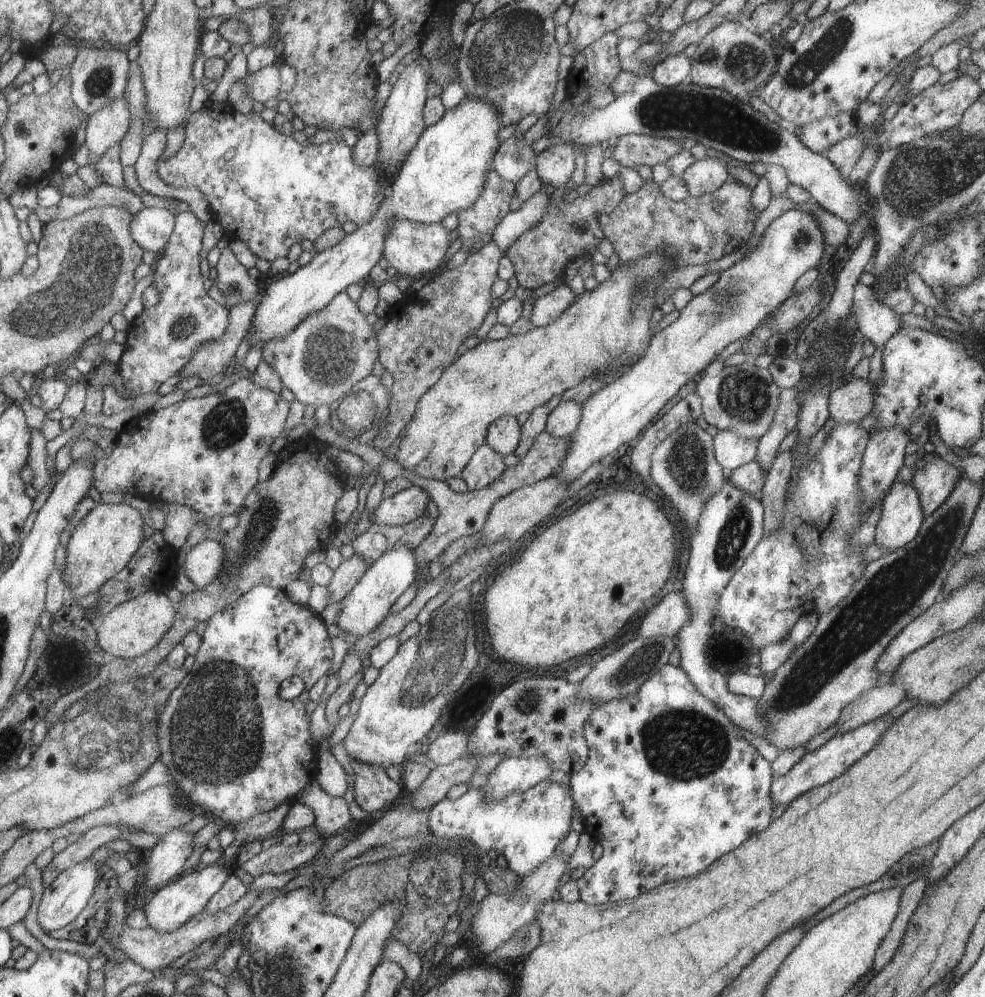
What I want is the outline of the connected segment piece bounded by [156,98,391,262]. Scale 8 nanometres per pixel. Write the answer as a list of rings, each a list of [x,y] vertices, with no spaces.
[[[208,98],[202,108],[192,114],[185,127],[185,140],[176,154],[158,160],[156,172],[162,184],[192,188],[196,186],[208,202],[208,208],[222,222],[226,234],[240,238],[250,252],[273,262],[276,258],[286,258],[294,242],[310,240],[315,243],[322,232],[344,222],[354,222],[359,226],[372,220],[385,199],[387,185],[374,165],[362,168],[354,162],[353,149],[344,139],[328,141],[321,145],[299,144],[292,136],[287,136],[266,122],[260,113],[250,111],[242,114],[224,101],[222,104]]]

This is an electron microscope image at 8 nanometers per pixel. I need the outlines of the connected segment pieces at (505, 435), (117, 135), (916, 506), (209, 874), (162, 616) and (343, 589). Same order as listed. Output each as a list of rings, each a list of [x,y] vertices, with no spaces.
[[[501,416],[490,424],[487,441],[503,457],[514,453],[521,444],[520,424],[512,416]]]
[[[124,96],[104,104],[104,108],[89,115],[85,145],[90,151],[91,164],[96,164],[100,156],[110,150],[110,146],[118,144],[128,130],[130,130],[130,110]]]
[[[898,481],[881,504],[882,514],[874,531],[874,543],[894,552],[917,538],[925,522],[921,496],[916,488]]]
[[[209,864],[196,867],[191,873],[184,872],[180,879],[169,882],[166,886],[149,895],[149,899],[142,910],[145,913],[148,928],[154,928],[156,932],[174,932],[186,924],[194,915],[204,911],[209,900],[224,886],[230,876],[223,864]]]
[[[146,592],[120,604],[108,616],[101,618],[96,627],[97,643],[113,658],[137,659],[161,642],[173,626],[174,616],[177,616],[176,610],[164,592]]]
[[[353,554],[348,560],[343,560],[342,564],[333,571],[332,580],[326,586],[326,590],[330,592],[328,605],[340,602],[354,588],[358,580],[364,576],[368,567],[368,562],[364,562],[356,554]]]

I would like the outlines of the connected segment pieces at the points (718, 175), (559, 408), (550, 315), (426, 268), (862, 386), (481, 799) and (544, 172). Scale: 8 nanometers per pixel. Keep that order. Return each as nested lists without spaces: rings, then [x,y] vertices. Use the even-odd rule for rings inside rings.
[[[706,157],[691,164],[682,175],[690,196],[712,194],[726,182],[726,166],[718,159]]]
[[[566,400],[561,401],[547,416],[546,423],[546,431],[555,437],[566,437],[570,436],[576,428],[578,428],[578,424],[580,424],[580,420],[582,420],[582,406],[584,406],[585,402],[582,404],[578,404],[578,402],[574,402],[574,400]]]
[[[568,283],[562,286],[556,285],[554,290],[533,303],[532,315],[529,317],[534,327],[547,327],[554,322],[566,308],[572,306],[576,300],[576,294],[570,289]]]
[[[398,220],[386,236],[384,255],[389,266],[396,268],[398,277],[409,276],[419,279],[440,271],[440,266],[446,260],[446,252],[449,252],[448,246],[450,246],[450,232],[442,223],[427,225],[412,220]]]
[[[850,375],[846,384],[830,392],[828,400],[830,419],[836,425],[859,423],[874,408],[874,386]]]
[[[547,779],[526,792],[514,792],[498,802],[486,800],[483,787],[470,787],[458,799],[444,797],[432,807],[429,828],[439,838],[466,839],[482,854],[498,850],[519,877],[532,874],[554,854],[558,842],[570,830],[574,802],[569,786]]]
[[[571,142],[554,144],[538,154],[535,171],[543,185],[550,184],[554,190],[566,186],[574,172],[574,160],[577,157],[572,147]]]

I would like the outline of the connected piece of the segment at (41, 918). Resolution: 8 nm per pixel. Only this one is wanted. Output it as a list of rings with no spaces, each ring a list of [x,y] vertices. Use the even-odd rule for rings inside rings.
[[[92,858],[60,872],[56,879],[43,890],[38,907],[38,922],[44,931],[68,926],[88,906],[100,880],[99,864]]]

